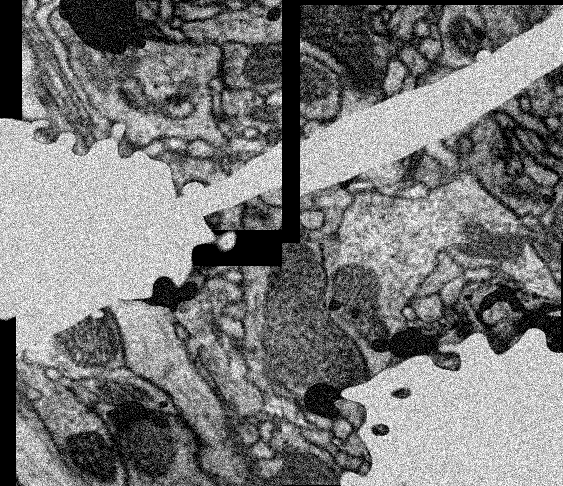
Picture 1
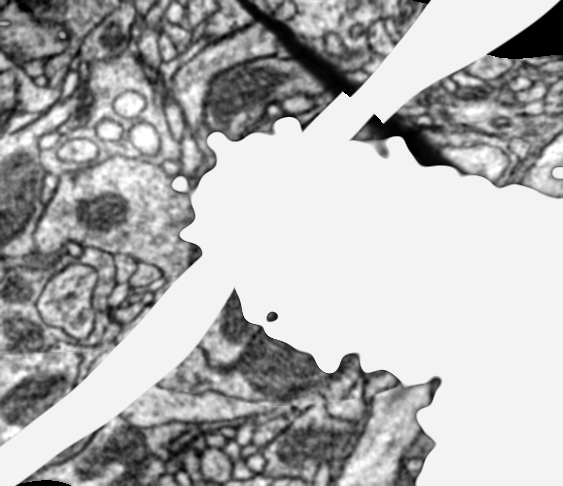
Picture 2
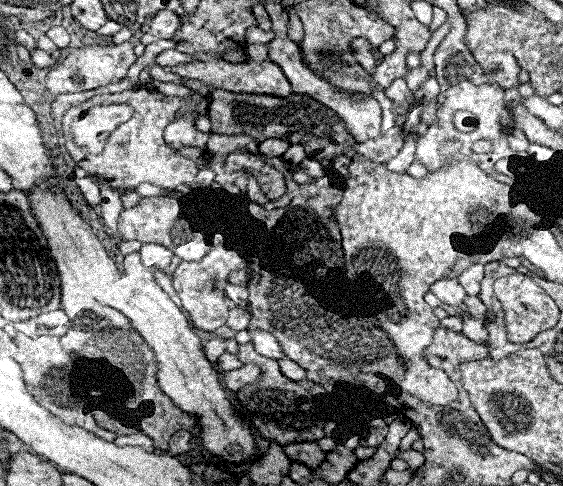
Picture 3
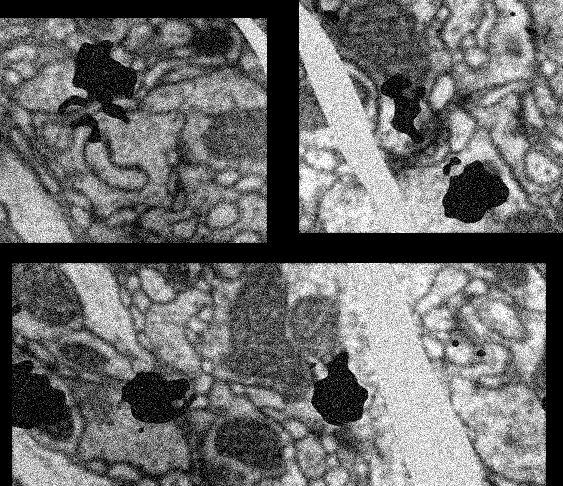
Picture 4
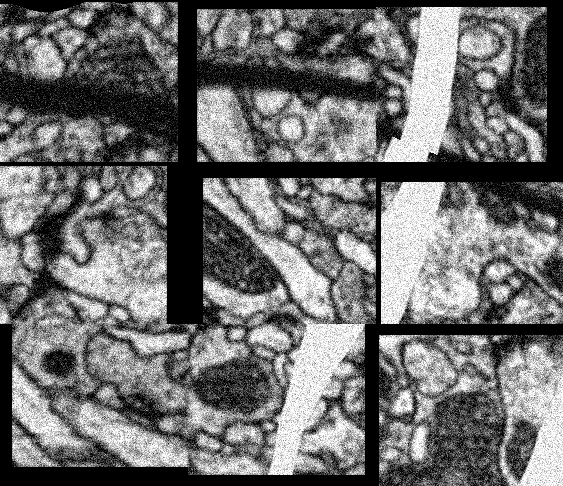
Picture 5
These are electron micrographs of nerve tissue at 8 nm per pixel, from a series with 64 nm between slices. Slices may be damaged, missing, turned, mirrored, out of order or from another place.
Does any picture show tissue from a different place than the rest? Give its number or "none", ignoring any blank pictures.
none

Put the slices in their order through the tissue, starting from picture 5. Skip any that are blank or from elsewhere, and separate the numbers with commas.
5, 4, 1, 3, 2

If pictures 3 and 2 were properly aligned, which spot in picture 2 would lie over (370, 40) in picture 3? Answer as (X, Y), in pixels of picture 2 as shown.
(190, 0)

